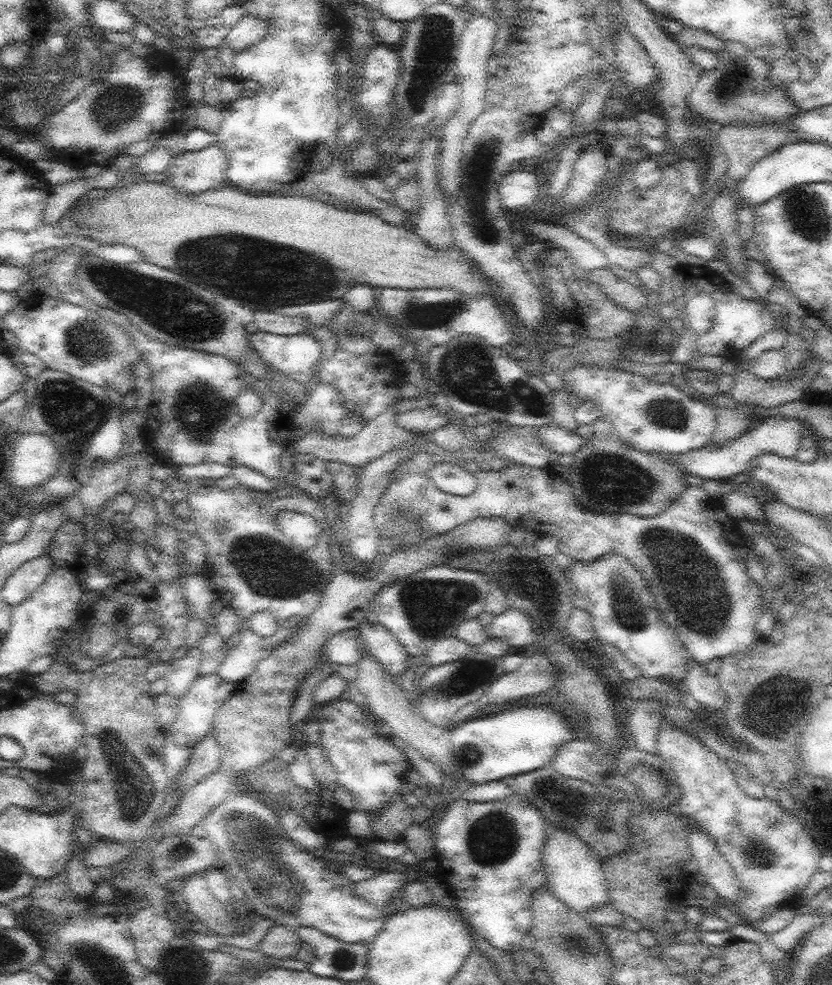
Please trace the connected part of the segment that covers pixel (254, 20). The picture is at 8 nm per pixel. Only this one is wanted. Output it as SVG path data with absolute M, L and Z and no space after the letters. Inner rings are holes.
M245 14L229 30L225 37L225 42L229 44L230 49L236 54L241 50L246 50L246 48L258 44L268 34L270 27L268 21L256 15Z

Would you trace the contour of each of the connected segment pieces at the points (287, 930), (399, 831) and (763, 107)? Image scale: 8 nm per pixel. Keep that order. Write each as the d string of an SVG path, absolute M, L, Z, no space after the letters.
M275 925L267 927L258 950L268 957L272 956L272 958L284 960L284 958L294 958L302 943L303 940L299 937L296 929L284 925Z
M400 794L384 807L371 824L372 832L382 841L404 840L404 831L414 822L413 807Z
M752 50L738 58L728 54L728 51L722 52L718 58L718 66L701 73L700 81L688 96L690 114L696 113L722 127L730 124L744 124L747 127L784 124L804 114L804 110L798 109L796 103L790 99L788 85L772 85L771 68L768 62L752 55Z

